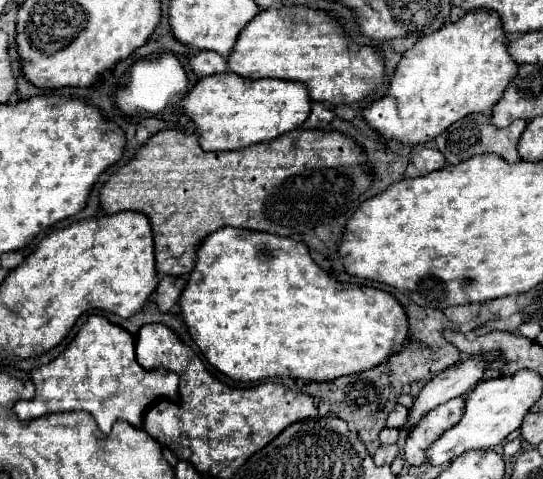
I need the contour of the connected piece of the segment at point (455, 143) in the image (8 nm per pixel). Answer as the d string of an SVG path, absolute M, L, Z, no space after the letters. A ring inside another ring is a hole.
M470 114L468 118L462 118L460 122L454 122L448 130L444 130L444 134L440 134L436 138L436 144L438 144L438 150L444 154L444 158L450 164L460 164L462 160L468 160L468 158L472 158L476 154L484 154L484 152L500 154L504 160L514 164L514 162L522 160L518 154L518 140L520 140L524 128L526 128L526 120L516 120L508 128L496 128L488 114Z

